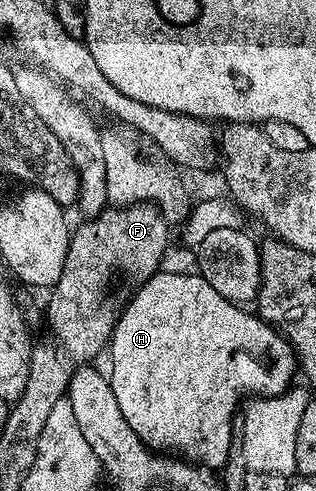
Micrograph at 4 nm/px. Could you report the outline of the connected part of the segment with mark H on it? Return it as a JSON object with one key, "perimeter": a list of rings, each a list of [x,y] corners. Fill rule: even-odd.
{"perimeter":[[[157,270],[155,275],[143,280],[136,291],[136,296],[125,305],[124,311],[119,312],[116,326],[112,329],[110,351],[112,347],[112,371],[110,370],[110,382],[114,389],[114,401],[118,401],[118,409],[122,411],[122,417],[134,433],[138,433],[140,442],[157,453],[171,453],[181,460],[187,461],[197,468],[220,469],[226,461],[229,452],[231,437],[232,416],[237,414],[245,397],[263,397],[266,395],[281,395],[283,391],[293,386],[292,374],[297,374],[298,360],[295,351],[289,345],[287,339],[276,330],[270,323],[265,323],[259,314],[252,315],[243,306],[231,303],[226,297],[222,297],[207,283],[199,273],[183,275],[180,271]]]}

